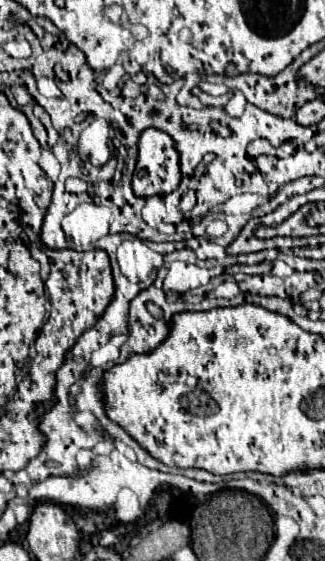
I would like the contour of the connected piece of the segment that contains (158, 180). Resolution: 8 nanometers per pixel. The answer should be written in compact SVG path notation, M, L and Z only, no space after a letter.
M145 129L139 141L141 149L133 173L133 193L137 197L163 197L175 191L181 181L181 169L171 137L159 129Z

